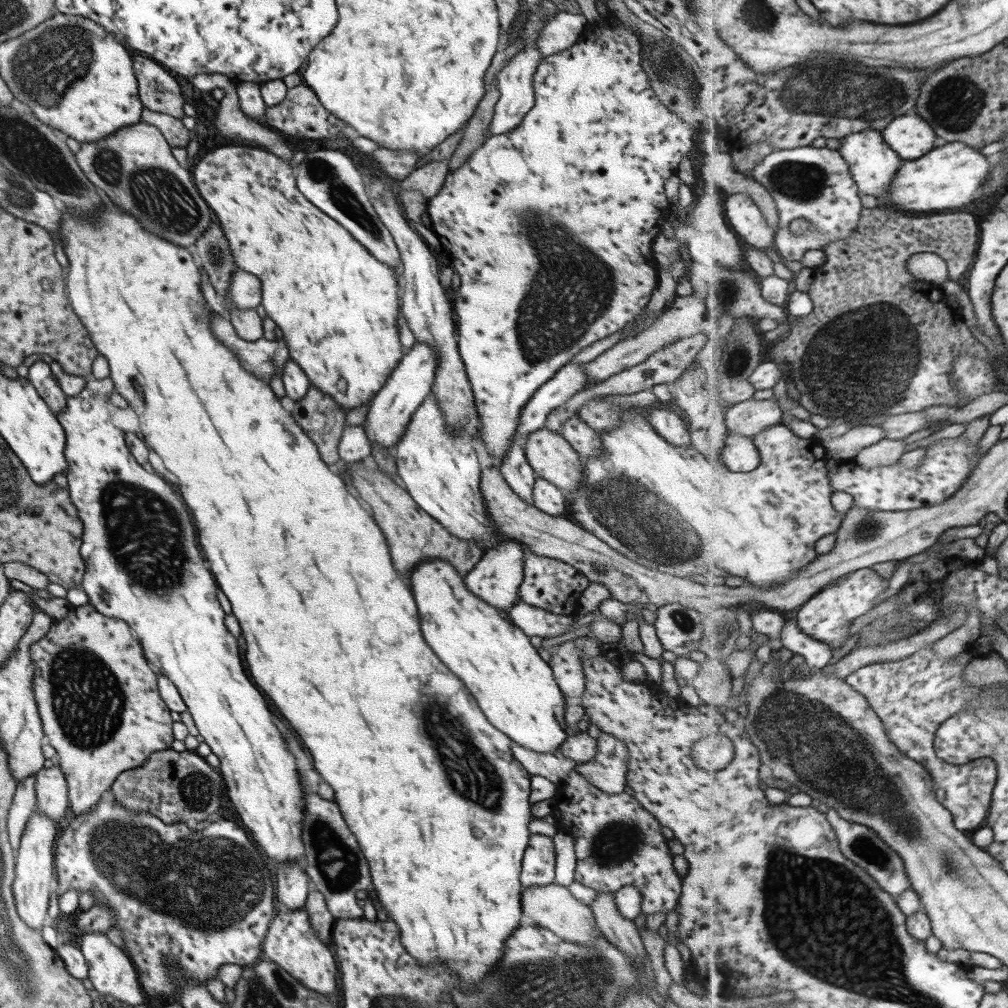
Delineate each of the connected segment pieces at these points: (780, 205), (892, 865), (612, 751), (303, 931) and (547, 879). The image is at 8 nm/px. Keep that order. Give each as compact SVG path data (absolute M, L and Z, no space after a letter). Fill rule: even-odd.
M812 145L801 146L797 150L767 150L763 162L751 174L773 196L780 215L780 227L775 238L776 251L786 260L801 261L809 250L825 250L828 245L839 239L851 238L851 232L858 228L862 218L863 206L859 198L858 184L854 180L851 168L839 149L813 148ZM803 218L812 227L803 234L791 233L791 222Z
M829 808L826 812L829 822L838 834L843 854L856 865L863 867L875 880L883 887L883 890L889 894L901 896L902 892L912 888L911 879L906 873L904 860L898 851L893 850L880 835L871 827L865 826L863 823L854 823L843 818L838 810Z
M601 732L596 739L596 751L593 758L587 762L575 765L572 770L578 772L585 778L585 781L587 781L591 787L595 787L595 789L599 789L599 791L603 791L603 793L624 793L623 787L626 784L624 776L627 772L626 760L627 751L623 743L614 736Z
M277 909L261 945L261 959L273 961L309 990L334 999L338 967L327 944L321 942L309 924L307 911Z
M541 834L528 836L519 880L522 887L545 886L554 882L555 851L551 837Z

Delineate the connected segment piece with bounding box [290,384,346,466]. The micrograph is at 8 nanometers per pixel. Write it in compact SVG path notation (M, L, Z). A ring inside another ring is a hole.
M310 384L306 393L294 402L290 413L297 426L315 444L321 460L329 466L335 463L346 416L342 406Z

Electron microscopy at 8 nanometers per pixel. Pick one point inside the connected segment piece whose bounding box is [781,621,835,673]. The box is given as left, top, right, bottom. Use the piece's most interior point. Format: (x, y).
(818, 654)

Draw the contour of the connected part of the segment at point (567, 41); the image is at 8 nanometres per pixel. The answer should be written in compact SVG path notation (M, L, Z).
M558 11L542 28L536 40L536 49L544 57L569 48L581 35L585 23L585 17L581 13Z

